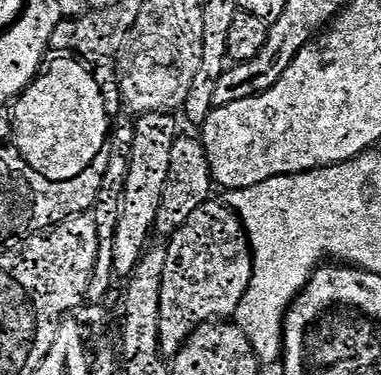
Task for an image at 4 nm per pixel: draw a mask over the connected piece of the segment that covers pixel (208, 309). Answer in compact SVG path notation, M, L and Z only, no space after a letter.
M216 200L202 204L200 210L191 212L182 226L168 239L165 250L165 267L161 281L161 303L159 304L159 334L166 355L172 356L185 345L185 339L194 329L210 320L221 320L236 315L237 306L249 287L253 275L253 255L241 219L228 205L221 206Z

